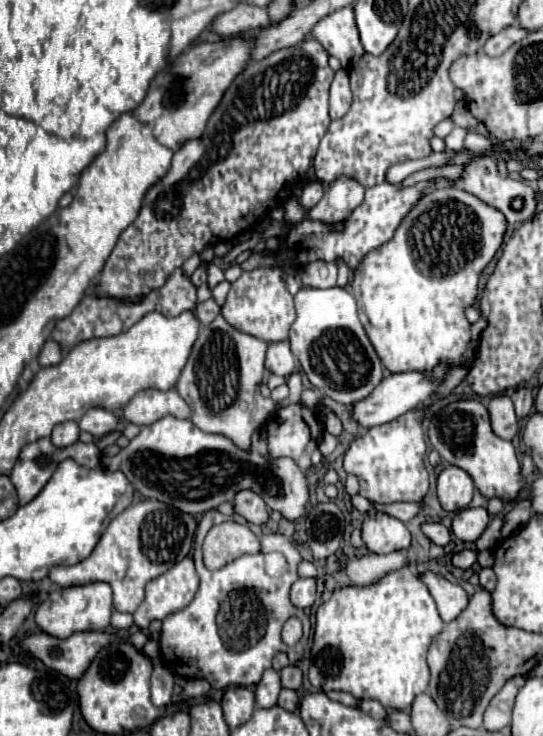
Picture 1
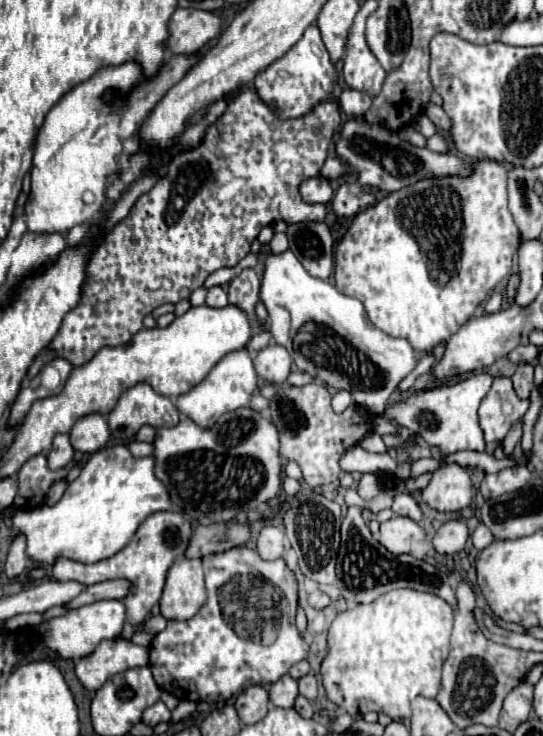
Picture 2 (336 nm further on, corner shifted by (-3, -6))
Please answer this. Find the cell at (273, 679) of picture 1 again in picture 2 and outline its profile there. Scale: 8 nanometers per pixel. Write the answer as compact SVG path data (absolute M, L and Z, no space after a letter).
M283 675L277 683L271 685L269 689L269 699L275 707L293 707L295 697L299 695L297 691L297 681L291 679L289 675Z

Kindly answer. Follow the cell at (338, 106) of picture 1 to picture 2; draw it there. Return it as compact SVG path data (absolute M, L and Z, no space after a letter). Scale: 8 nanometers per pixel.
M347 87L339 97L339 105L349 119L361 119L363 113L371 107L371 97L363 91Z

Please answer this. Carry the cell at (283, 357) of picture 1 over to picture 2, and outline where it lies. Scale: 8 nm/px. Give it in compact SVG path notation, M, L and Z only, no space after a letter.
M269 345L261 349L255 357L257 375L269 381L271 385L281 385L287 379L291 371L291 363L293 361L291 361L289 351L285 351L285 347L281 345Z

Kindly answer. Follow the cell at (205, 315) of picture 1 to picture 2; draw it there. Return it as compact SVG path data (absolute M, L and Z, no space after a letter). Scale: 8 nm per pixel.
M211 287L207 293L207 305L209 307L227 307L227 293L223 291L223 287Z

